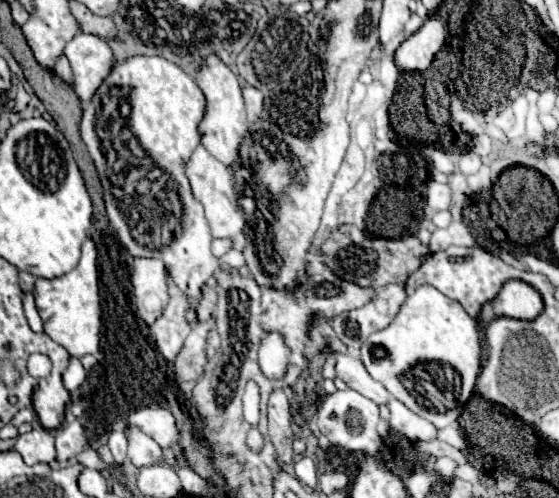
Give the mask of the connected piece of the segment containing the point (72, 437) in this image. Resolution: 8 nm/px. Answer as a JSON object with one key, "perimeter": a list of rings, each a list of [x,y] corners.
{"perimeter":[[[76,420],[76,422],[66,422],[58,428],[56,432],[56,452],[58,452],[58,460],[70,460],[76,454],[80,454],[82,450],[88,448],[86,442],[86,430],[84,426]]]}

